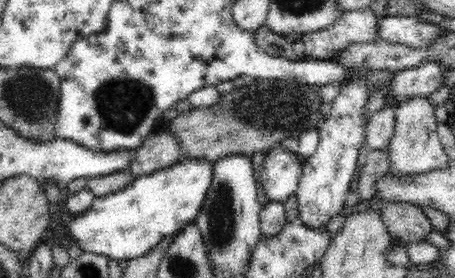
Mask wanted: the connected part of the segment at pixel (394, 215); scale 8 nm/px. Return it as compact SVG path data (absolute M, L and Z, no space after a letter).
M372 197L368 201L346 203L340 213L346 217L366 208L378 208L386 230L408 244L426 240L435 230L432 221L424 214L424 209L408 202L390 202Z

